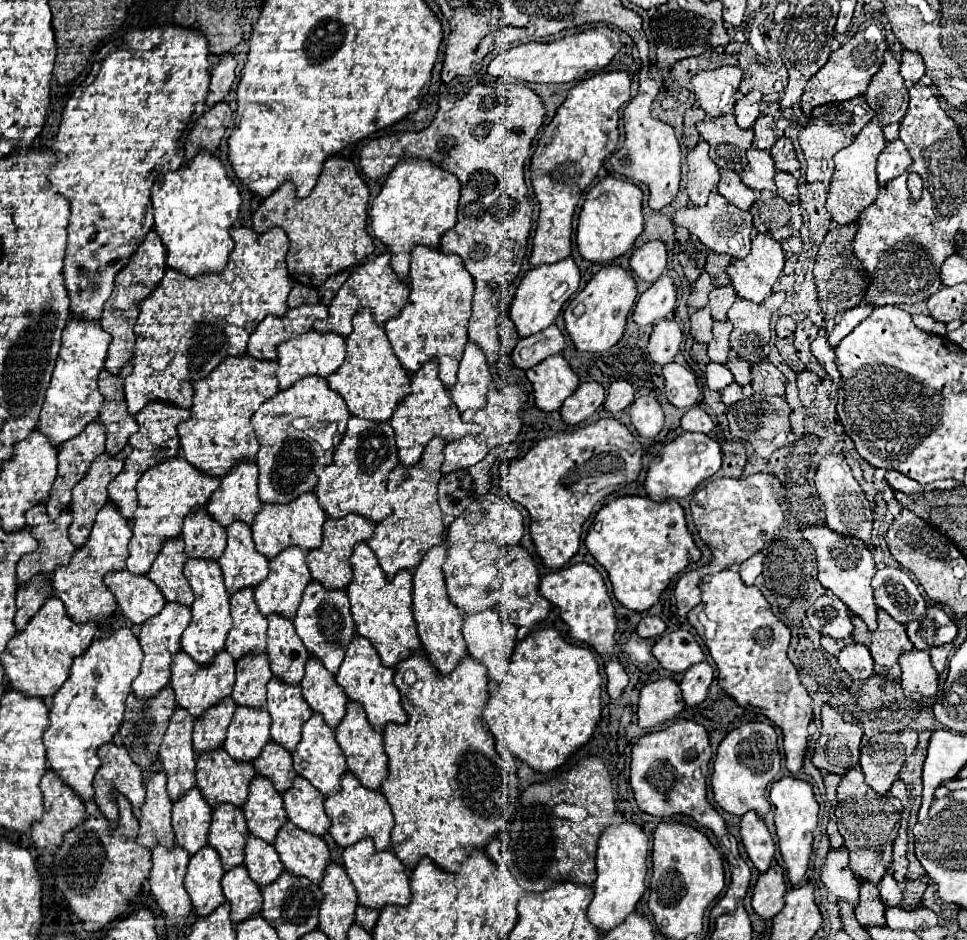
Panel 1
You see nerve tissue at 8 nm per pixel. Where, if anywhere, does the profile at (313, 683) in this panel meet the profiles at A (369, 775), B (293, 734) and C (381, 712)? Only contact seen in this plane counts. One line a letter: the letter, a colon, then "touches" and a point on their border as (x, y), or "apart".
A: touches (343, 716)
B: touches (305, 700)
C: touches (341, 687)

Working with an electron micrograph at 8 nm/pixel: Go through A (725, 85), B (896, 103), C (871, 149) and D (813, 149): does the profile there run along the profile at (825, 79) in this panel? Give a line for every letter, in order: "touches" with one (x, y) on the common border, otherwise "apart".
A: apart
B: touches (875, 72)
C: apart
D: touches (833, 102)

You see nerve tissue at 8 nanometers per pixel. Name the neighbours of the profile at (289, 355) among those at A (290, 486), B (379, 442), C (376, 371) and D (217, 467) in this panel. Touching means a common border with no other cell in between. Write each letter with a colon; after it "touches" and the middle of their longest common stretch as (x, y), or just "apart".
A: touches (303, 378)
B: apart
C: touches (342, 361)
D: touches (276, 374)

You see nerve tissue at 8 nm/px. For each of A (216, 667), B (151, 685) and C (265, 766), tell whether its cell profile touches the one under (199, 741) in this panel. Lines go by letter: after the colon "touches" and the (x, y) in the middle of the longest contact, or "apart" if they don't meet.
A: touches (212, 706)
B: apart
C: apart

